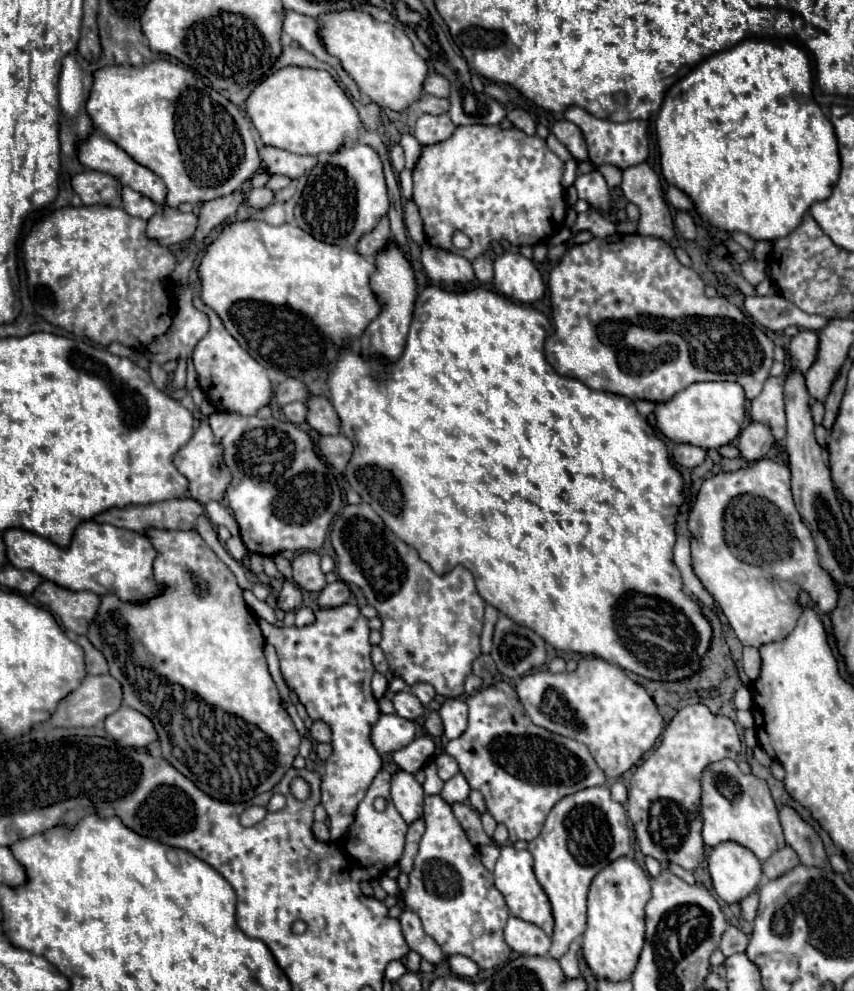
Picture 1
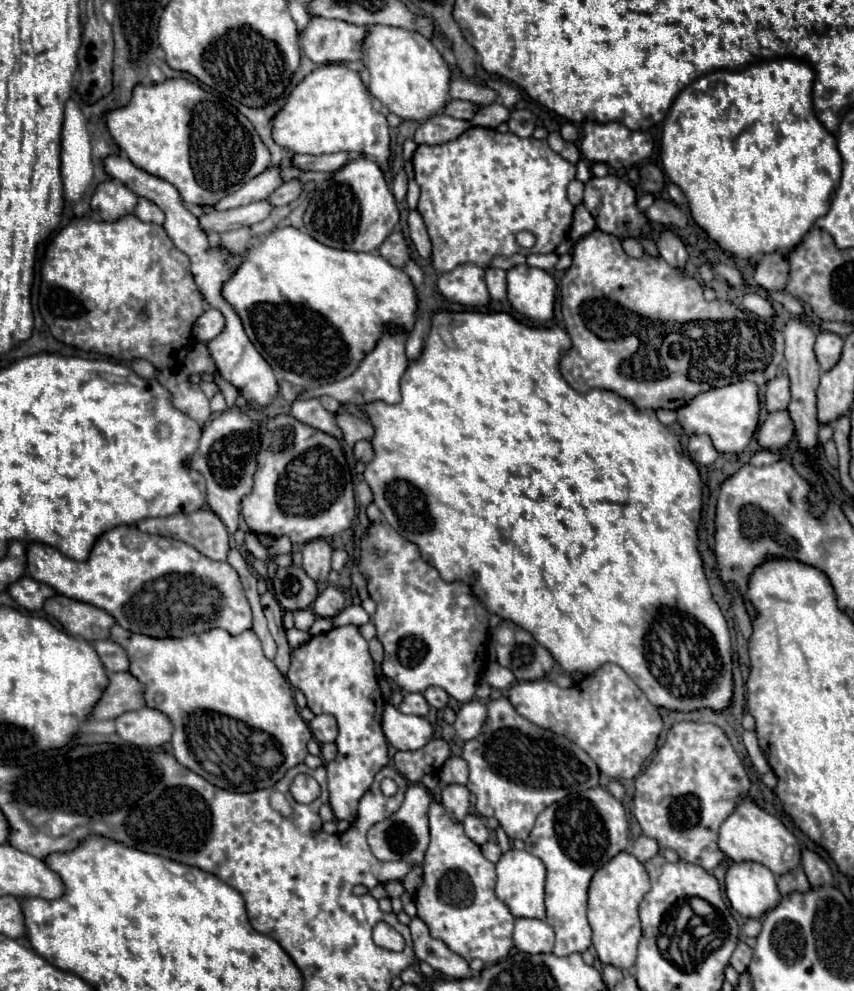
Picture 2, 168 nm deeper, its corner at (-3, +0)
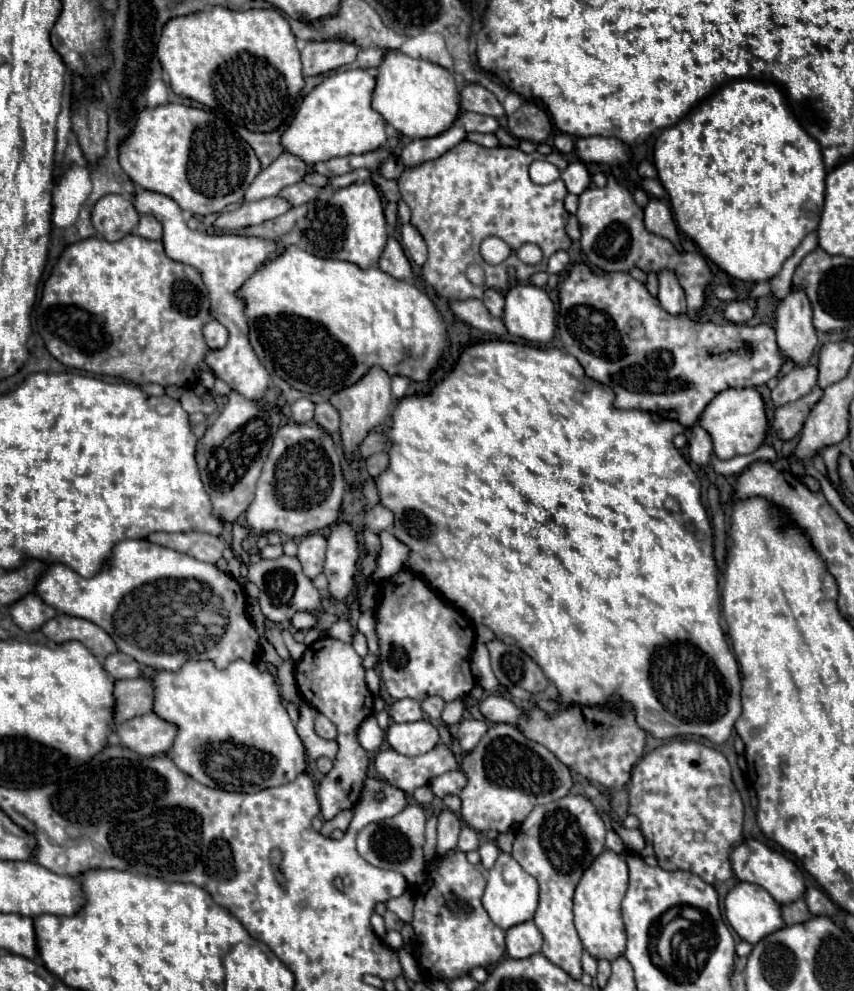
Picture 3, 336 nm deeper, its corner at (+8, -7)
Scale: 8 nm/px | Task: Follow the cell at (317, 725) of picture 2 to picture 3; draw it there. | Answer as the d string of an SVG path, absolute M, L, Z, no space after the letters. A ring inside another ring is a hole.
M320 713L314 719L314 731L322 739L336 739L336 727L324 715L320 715Z

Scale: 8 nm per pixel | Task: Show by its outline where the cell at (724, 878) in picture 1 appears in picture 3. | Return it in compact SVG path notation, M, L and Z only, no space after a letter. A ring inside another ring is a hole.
M738 883L726 895L724 913L732 929L752 945L768 935L768 931L784 927L780 905L768 891L752 883Z

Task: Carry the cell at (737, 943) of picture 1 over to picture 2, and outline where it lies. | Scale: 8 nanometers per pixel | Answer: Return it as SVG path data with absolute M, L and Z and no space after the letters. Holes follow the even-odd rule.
M745 942L737 944L737 950L731 956L731 966L735 968L735 972L739 972L739 974L747 972L747 966L751 962L751 954L753 954L753 950Z

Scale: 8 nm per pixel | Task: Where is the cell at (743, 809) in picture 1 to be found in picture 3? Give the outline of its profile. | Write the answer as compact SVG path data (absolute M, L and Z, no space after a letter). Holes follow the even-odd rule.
M744 837L742 845L732 849L730 863L732 863L734 875L738 877L738 881L748 881L748 883L764 887L774 897L774 901L778 901L778 903L792 903L794 899L804 895L806 885L804 885L804 877L798 871L796 863L790 861L788 857L784 857L782 853L770 849L766 843L762 843L758 839Z

